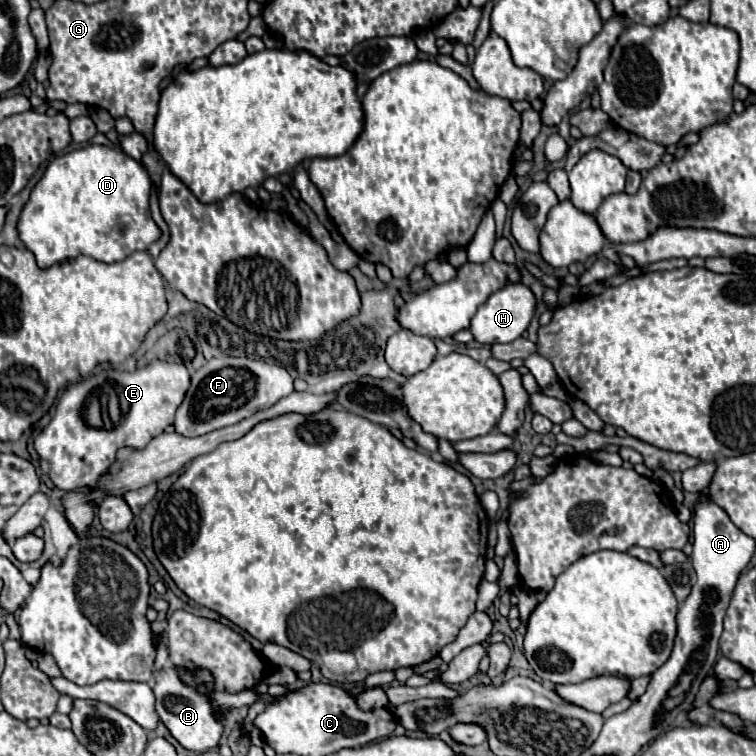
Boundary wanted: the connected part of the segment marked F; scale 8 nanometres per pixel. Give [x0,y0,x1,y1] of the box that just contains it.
[174,357,292,437]

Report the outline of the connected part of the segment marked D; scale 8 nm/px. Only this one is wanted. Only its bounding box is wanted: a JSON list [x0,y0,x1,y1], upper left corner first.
[18,145,162,269]

